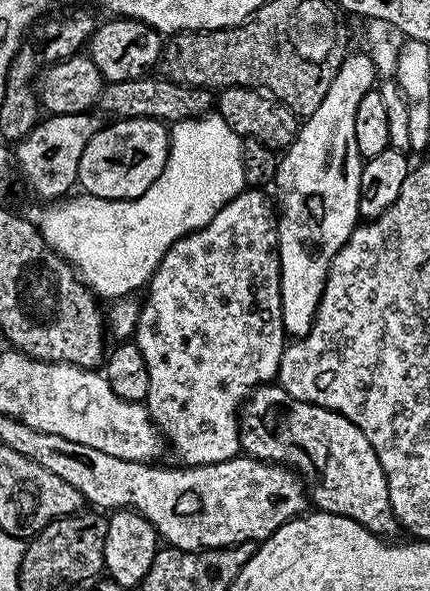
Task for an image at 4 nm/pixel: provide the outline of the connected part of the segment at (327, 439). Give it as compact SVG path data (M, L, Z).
M270 383L245 398L239 424L242 450L256 461L272 461L296 470L308 482L308 496L320 512L351 519L382 539L398 532L383 463L379 463L375 447L367 443L367 435L351 419L295 399L280 383Z

